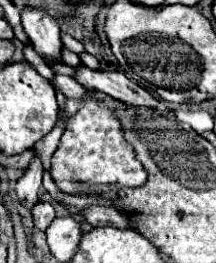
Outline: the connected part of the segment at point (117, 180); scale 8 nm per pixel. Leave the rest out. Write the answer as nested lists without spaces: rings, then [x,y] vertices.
[[[55,75],[55,89],[61,89],[67,99],[83,99],[83,113],[71,115],[67,121],[67,129],[61,137],[57,151],[51,157],[51,177],[61,193],[67,195],[89,195],[93,187],[99,185],[117,185],[117,187],[143,187],[147,181],[145,167],[137,161],[135,149],[129,141],[125,141],[125,127],[117,117],[117,109],[123,107],[121,101],[101,93],[85,89],[75,77]]]

